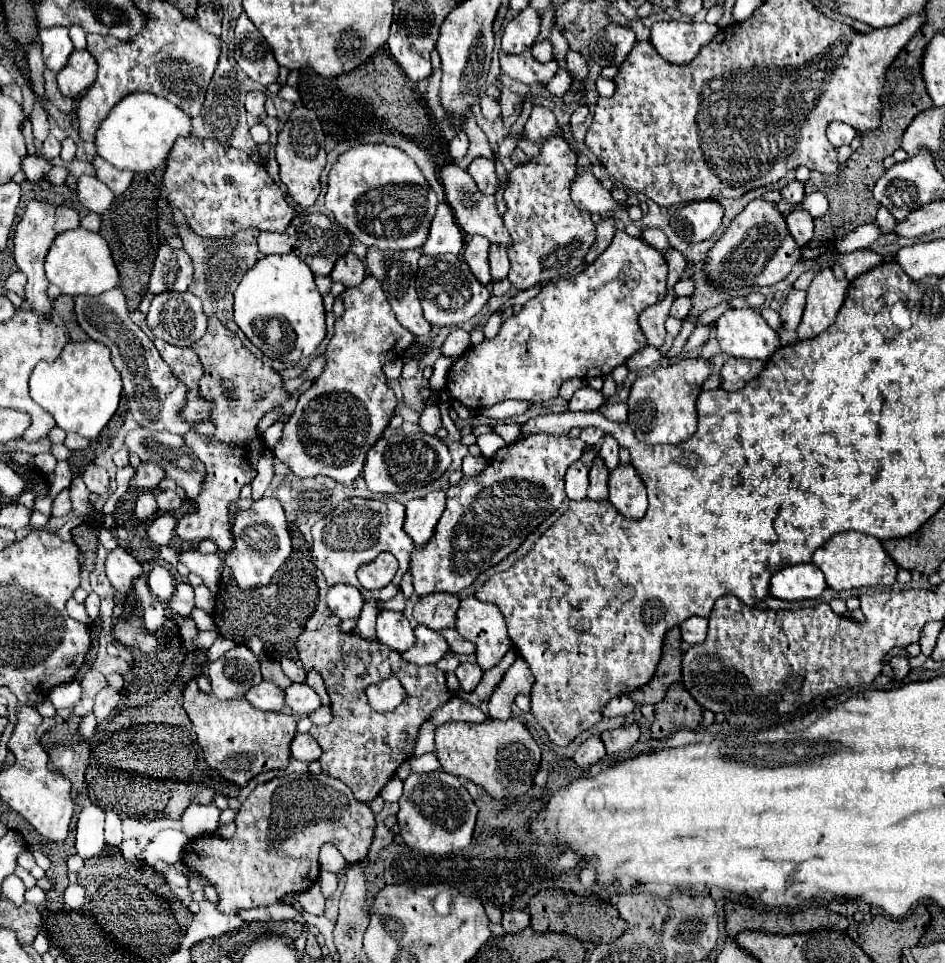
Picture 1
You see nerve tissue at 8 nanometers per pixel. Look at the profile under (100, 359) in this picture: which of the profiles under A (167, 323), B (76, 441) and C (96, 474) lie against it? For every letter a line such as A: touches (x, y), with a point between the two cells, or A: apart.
A: apart
B: touches (81, 434)
C: apart

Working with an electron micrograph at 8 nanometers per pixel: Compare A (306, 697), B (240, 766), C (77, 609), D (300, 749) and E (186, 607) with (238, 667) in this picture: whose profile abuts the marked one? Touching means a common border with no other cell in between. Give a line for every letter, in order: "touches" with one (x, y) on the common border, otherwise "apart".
A: apart
B: touches (226, 699)
C: apart
D: apart
E: apart

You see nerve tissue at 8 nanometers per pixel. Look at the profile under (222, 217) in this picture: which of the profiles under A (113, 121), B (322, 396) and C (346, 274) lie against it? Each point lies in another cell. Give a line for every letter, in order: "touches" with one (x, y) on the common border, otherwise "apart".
A: touches (173, 145)
B: apart
C: apart

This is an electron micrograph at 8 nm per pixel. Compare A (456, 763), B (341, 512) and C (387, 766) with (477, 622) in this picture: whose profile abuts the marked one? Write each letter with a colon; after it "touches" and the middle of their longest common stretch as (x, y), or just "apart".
A: apart
B: apart
C: touches (499, 663)

